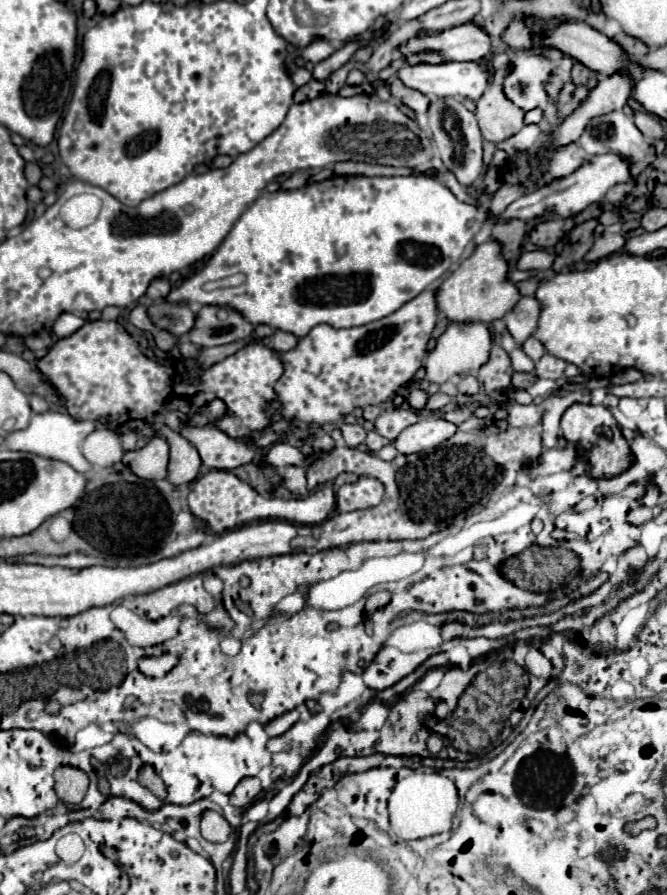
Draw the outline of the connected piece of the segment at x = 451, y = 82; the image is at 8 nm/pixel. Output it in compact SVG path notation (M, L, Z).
M446 61L446 63L416 63L416 65L404 65L396 77L410 89L416 89L424 95L434 97L460 97L468 101L478 101L482 93L486 91L488 83L494 77L494 67L490 63L478 63L478 61Z

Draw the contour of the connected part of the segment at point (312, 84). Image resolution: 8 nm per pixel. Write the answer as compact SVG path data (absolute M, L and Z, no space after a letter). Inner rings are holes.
M312 79L312 81L308 81L306 85L302 85L302 87L296 89L294 101L296 101L296 103L302 103L302 101L308 101L308 99L316 99L316 97L322 95L322 93L324 93L324 83Z

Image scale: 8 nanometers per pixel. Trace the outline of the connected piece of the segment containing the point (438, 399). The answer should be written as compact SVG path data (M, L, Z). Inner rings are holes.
M436 393L436 395L430 395L428 397L428 401L426 401L426 411L440 411L444 405L448 405L450 403L450 397L446 397L446 395L442 395L442 393Z

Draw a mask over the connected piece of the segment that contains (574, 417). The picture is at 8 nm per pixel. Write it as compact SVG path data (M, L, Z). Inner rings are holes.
M576 403L562 415L560 427L562 427L564 439L574 443L578 447L576 451L588 461L588 475L590 477L596 477L596 479L606 477L606 479L610 479L610 477L616 477L616 475L620 475L620 473L624 473L626 469L632 467L634 455L632 455L630 445L624 439L620 427L618 427L618 423L616 423L616 419L614 419L614 415L610 413L608 407L604 407L604 405L578 405ZM602 425L608 425L614 431L612 441L606 441L604 437L600 437L596 433L596 429L602 427Z

